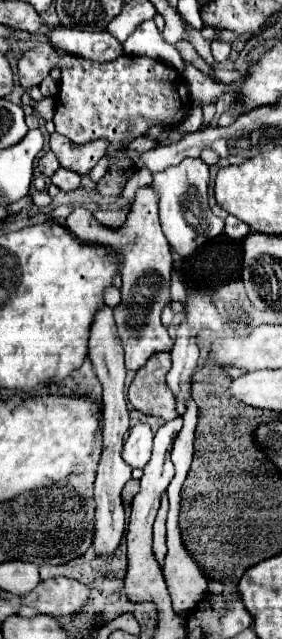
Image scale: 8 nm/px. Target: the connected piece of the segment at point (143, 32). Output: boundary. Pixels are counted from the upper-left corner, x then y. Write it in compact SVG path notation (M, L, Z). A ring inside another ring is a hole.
M154 20L142 22L142 26L138 26L138 30L134 30L134 34L130 34L130 38L124 42L124 52L128 56L158 58L158 60L174 66L180 72L184 70L184 60L182 60L180 52L176 50L176 46L170 46L162 40L162 34L156 28Z

